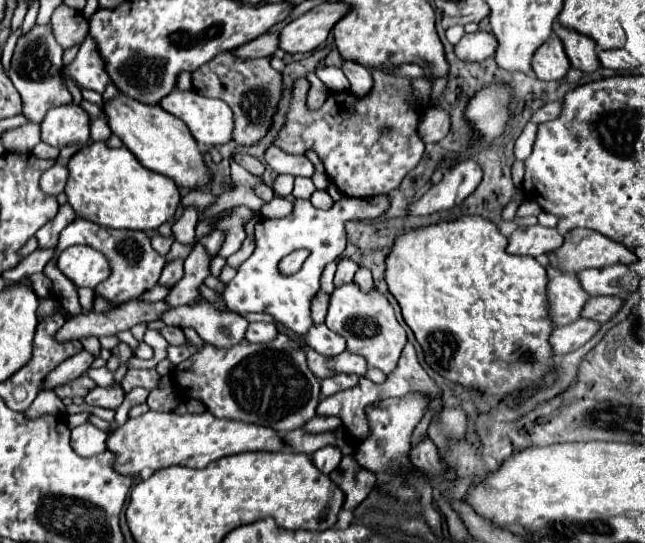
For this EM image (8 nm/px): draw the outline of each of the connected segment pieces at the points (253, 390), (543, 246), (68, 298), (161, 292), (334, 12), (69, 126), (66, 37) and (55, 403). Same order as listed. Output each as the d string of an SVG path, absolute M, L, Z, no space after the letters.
M278 334L278 338L268 344L250 344L248 340L240 340L230 348L216 348L204 342L204 346L198 352L194 352L188 360L176 366L176 382L172 384L182 398L194 398L204 402L204 406L216 418L230 418L268 426L278 434L302 428L310 418L314 418L316 406L320 402L318 400L320 386L316 376L306 366L304 350L294 342L290 342L290 338L284 334Z
M540 224L530 228L516 228L516 232L508 238L508 254L548 254L558 250L564 242L564 236L556 228L544 228Z
M52 260L48 262L48 266L44 268L44 272L46 272L46 276L52 280L52 284L54 284L52 290L54 290L54 294L60 298L62 306L64 306L72 316L78 316L80 310L82 310L82 306L80 306L80 302L78 302L76 286L58 270L56 264L52 264Z
M154 286L152 290L148 290L148 294L140 294L140 298L136 298L136 300L142 300L142 302L160 302L160 300L164 300L166 294L168 294L168 288Z
M322 2L302 14L300 18L292 20L278 32L278 48L286 54L306 54L318 48L334 24L348 12L348 6L342 2Z
M78 104L56 106L42 120L42 142L64 148L68 144L84 146L90 140L90 116Z
M60 4L51 16L53 34L63 49L73 45L81 45L84 36L88 34L88 26L80 12Z
M42 390L26 412L28 418L36 418L36 416L42 416L42 414L56 414L56 416L62 416L62 418L66 416L66 406L54 394L54 390Z

